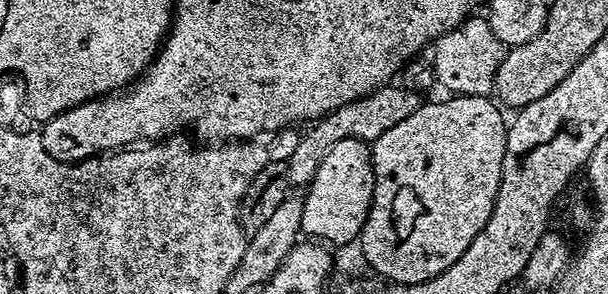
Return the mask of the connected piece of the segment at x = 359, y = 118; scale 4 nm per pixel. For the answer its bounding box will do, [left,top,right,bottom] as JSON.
[286,83,421,187]

